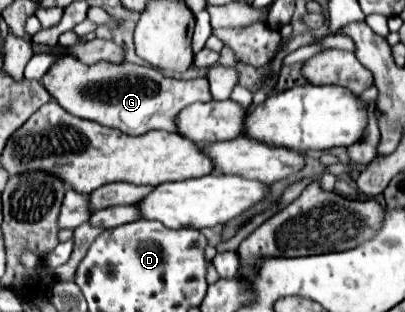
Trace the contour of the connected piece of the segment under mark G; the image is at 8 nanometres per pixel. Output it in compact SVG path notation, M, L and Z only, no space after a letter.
M67 56L51 66L43 76L43 86L59 102L63 110L77 118L93 120L107 128L139 136L149 130L177 132L177 114L195 102L211 102L207 78L175 80L163 76L157 68L137 64L93 64L85 66L77 58Z

